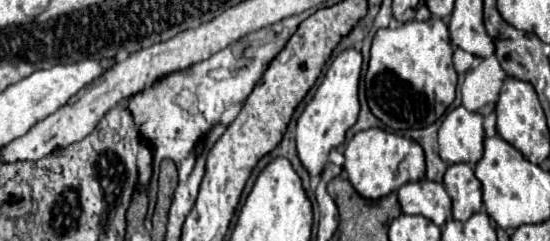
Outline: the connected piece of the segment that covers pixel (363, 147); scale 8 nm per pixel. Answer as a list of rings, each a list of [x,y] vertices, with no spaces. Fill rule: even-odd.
[[[371,128],[357,132],[345,148],[345,164],[349,182],[357,190],[357,194],[365,200],[379,200],[395,190],[399,190],[407,182],[417,182],[425,176],[425,154],[423,148],[415,140],[407,140],[393,132],[385,132],[381,128]]]

